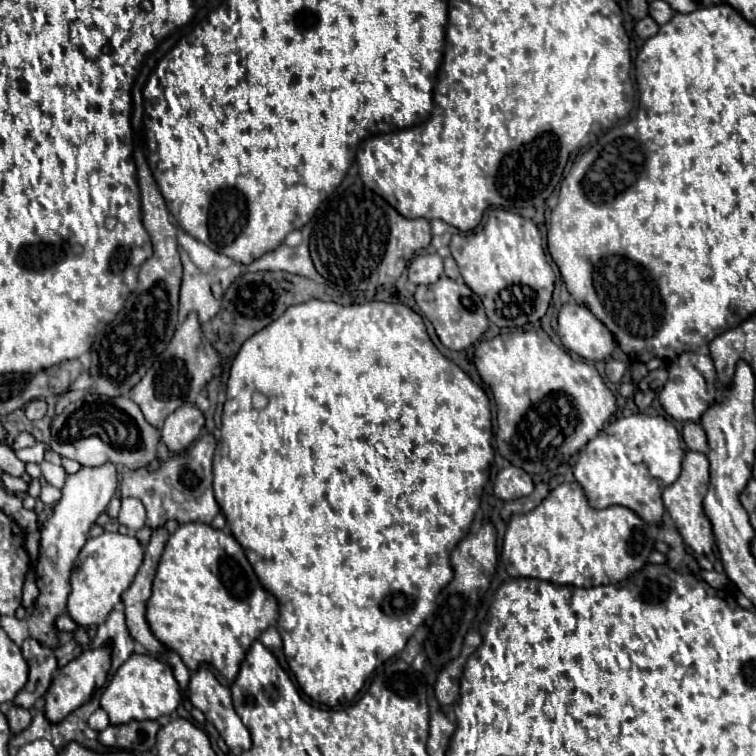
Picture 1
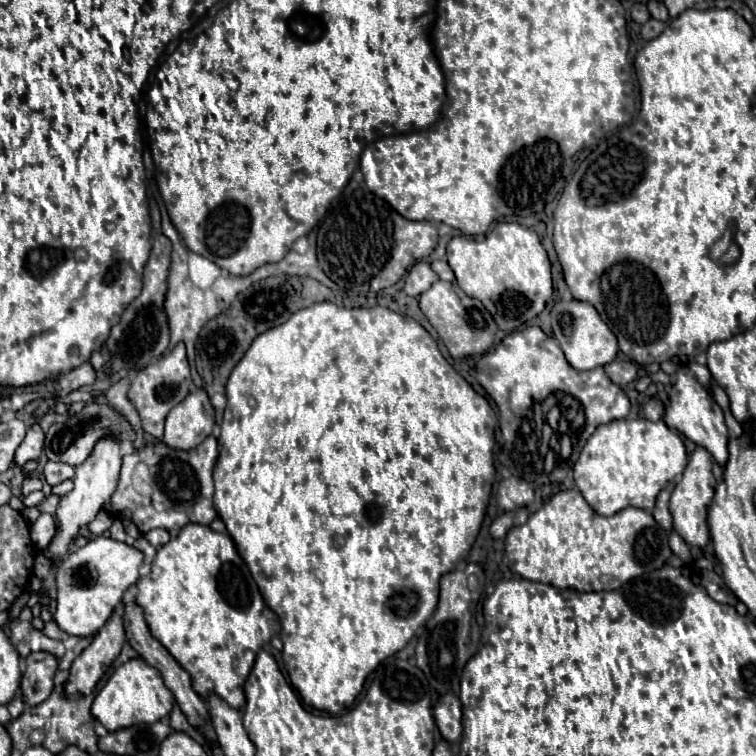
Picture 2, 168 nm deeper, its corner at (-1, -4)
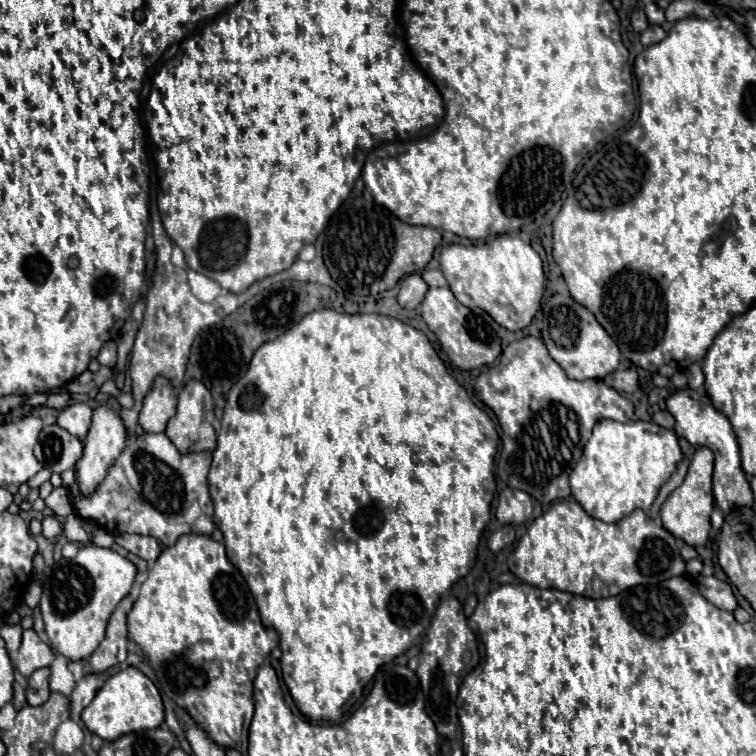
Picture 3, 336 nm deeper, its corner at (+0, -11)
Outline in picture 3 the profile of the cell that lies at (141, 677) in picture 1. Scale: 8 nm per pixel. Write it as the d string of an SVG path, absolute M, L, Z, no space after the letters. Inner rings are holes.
M130 666L130 668L120 670L118 674L110 676L104 682L104 686L98 690L96 698L84 708L82 720L90 732L94 732L100 738L104 738L106 742L110 742L122 734L158 728L164 722L164 706L162 706L162 698L160 698L158 688L154 686L154 682L148 676L144 676L138 668Z

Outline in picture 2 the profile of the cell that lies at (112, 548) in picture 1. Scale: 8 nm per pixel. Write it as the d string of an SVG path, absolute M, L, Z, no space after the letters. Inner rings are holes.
M95 537L85 547L71 545L68 553L57 563L57 607L53 613L61 631L75 637L95 635L111 617L123 593L139 579L143 553L127 543L109 537Z

